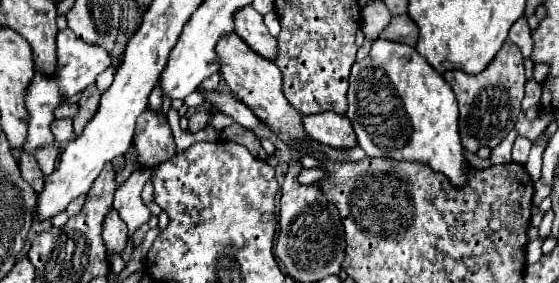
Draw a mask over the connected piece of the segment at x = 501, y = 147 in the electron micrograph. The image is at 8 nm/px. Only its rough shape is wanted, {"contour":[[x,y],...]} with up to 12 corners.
{"contour":[[512,130],[489,157],[492,164],[512,162],[511,151],[517,136]]}

